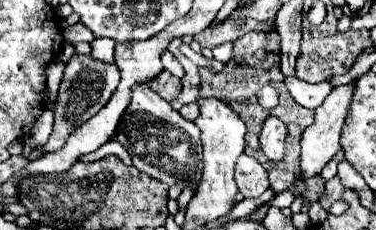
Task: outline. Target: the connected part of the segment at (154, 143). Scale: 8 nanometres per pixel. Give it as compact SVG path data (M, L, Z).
M135 84L131 88L131 102L113 138L119 140L131 154L135 168L163 180L169 186L191 184L191 188L195 188L195 180L199 180L199 172L203 168L199 156L199 128L173 110L169 102L153 92L147 84Z

